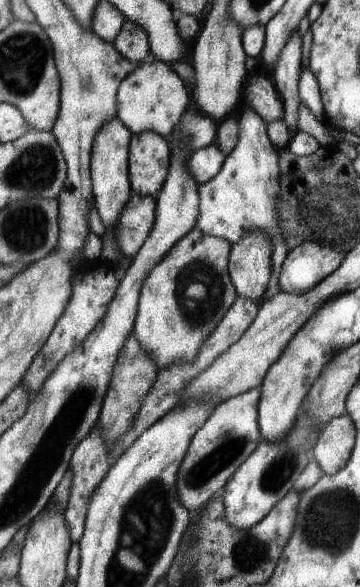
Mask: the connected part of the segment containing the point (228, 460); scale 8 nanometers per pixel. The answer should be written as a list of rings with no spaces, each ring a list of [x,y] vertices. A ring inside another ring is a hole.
[[[259,388],[223,400],[194,435],[177,477],[178,497],[191,515],[205,507],[215,495],[220,494],[228,481],[233,479],[237,469],[257,449],[262,440],[261,430],[258,428],[259,401]]]

